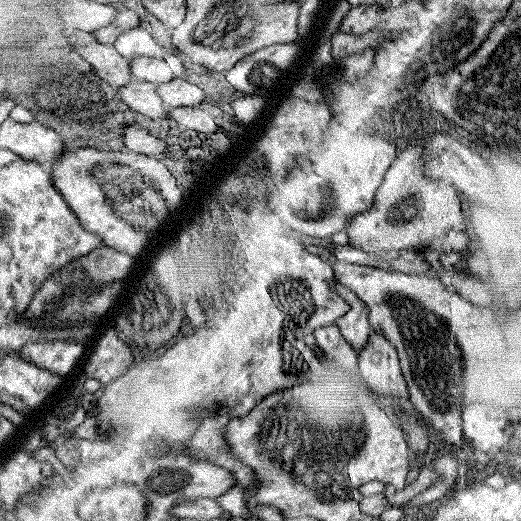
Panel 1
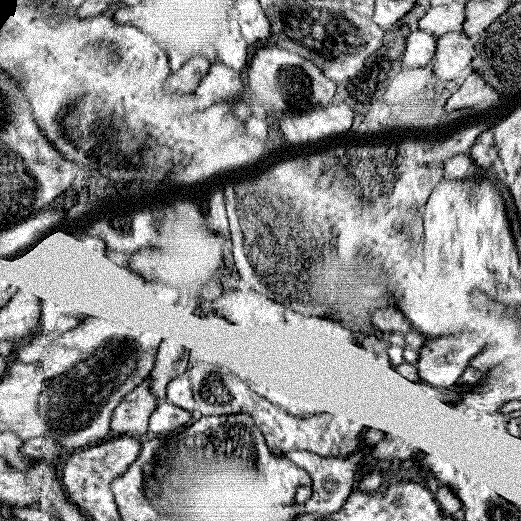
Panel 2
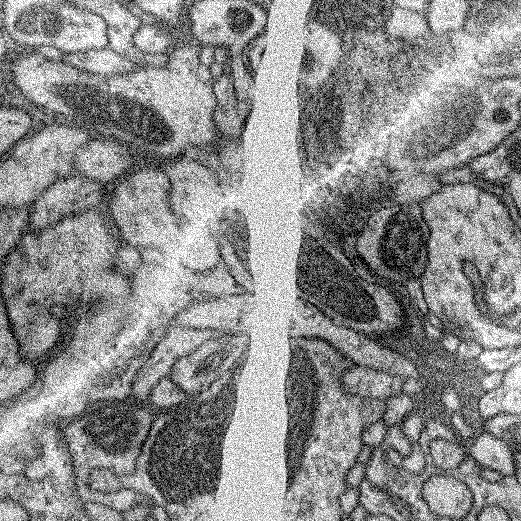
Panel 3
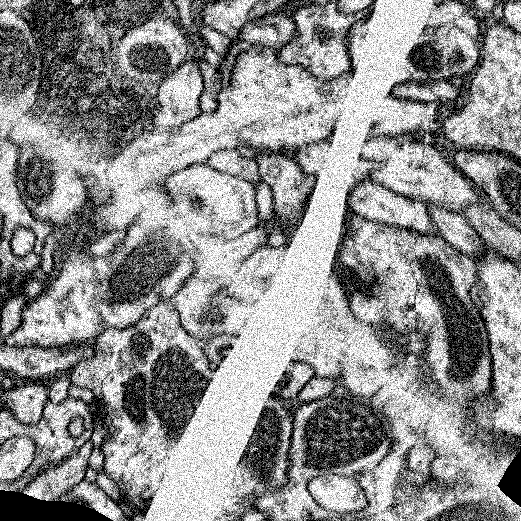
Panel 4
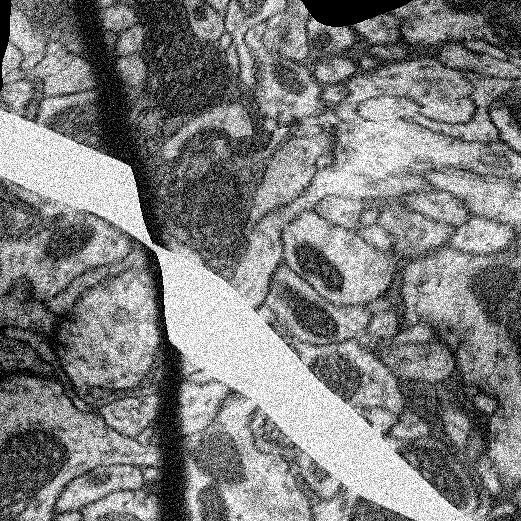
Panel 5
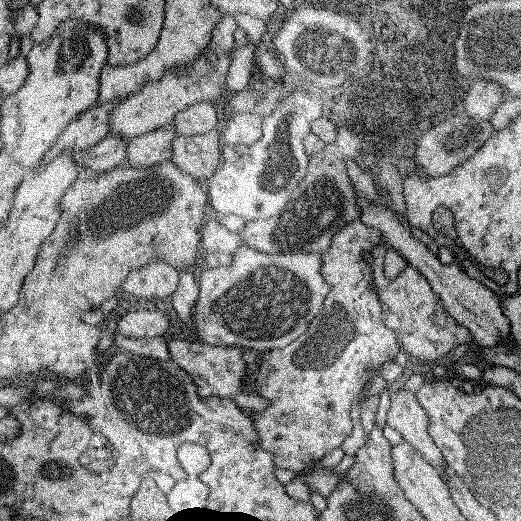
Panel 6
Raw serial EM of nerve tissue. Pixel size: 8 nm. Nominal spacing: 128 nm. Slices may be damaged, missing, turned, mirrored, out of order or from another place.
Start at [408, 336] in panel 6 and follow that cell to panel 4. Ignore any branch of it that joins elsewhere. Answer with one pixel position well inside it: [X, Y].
[94, 293]

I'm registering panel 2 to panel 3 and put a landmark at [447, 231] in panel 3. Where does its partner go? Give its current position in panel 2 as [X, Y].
[452, 242]

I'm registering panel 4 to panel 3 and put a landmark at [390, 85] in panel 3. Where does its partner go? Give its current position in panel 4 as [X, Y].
[90, 63]

